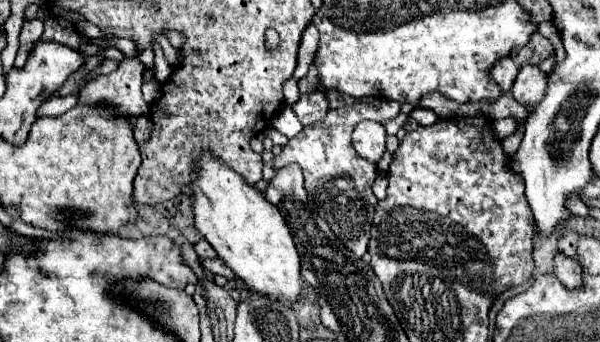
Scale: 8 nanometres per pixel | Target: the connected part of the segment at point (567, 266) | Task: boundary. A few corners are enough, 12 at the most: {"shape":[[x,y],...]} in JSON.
{"shape":[[564,254],[554,274],[568,290],[582,286],[582,268]]}

